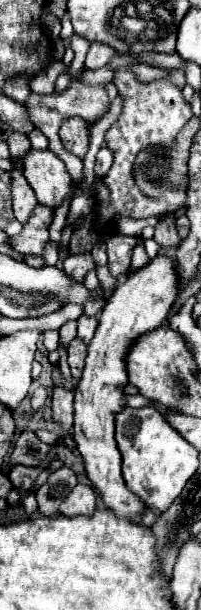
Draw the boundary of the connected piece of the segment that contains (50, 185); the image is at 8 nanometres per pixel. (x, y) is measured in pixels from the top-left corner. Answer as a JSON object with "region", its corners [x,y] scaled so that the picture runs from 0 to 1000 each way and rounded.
{"region":[[[149,244],[119,261],[119,290],[169,310],[189,333],[239,339],[289,339],[328,320],[348,320],[358,290],[328,270],[249,248]]]}

